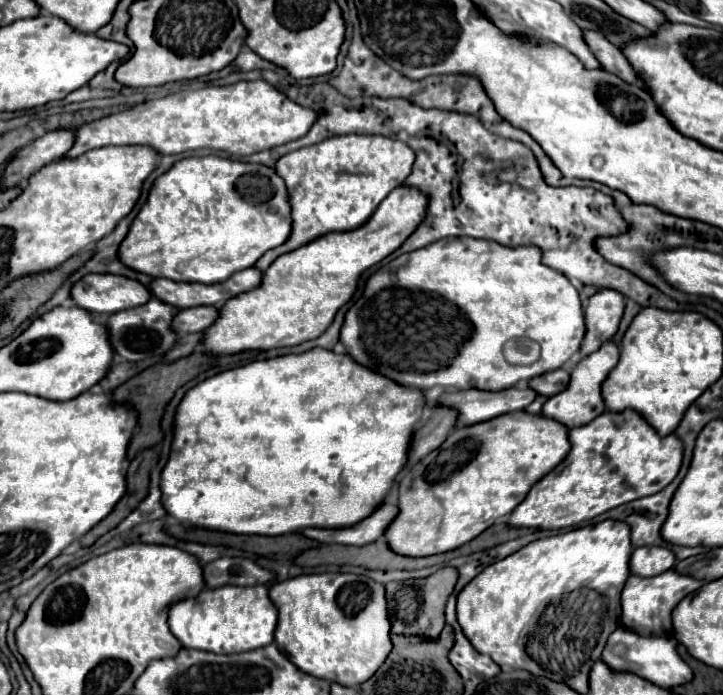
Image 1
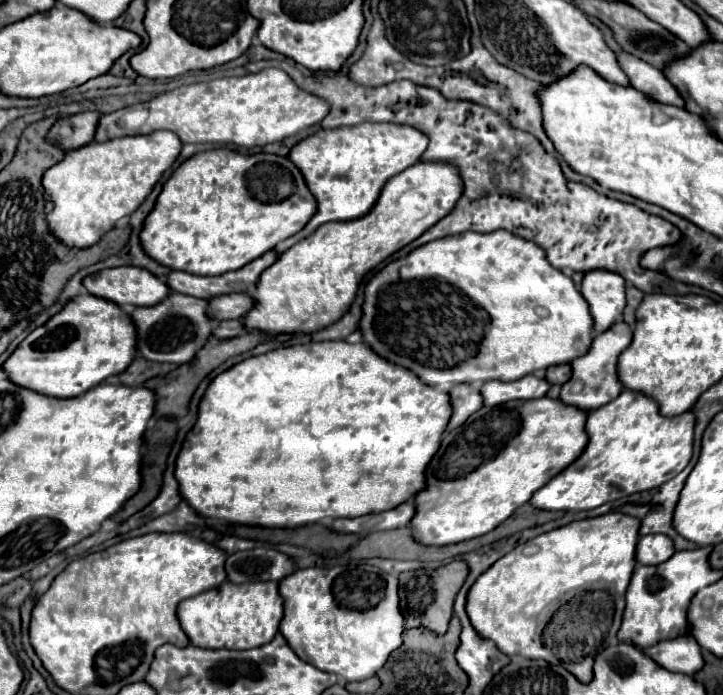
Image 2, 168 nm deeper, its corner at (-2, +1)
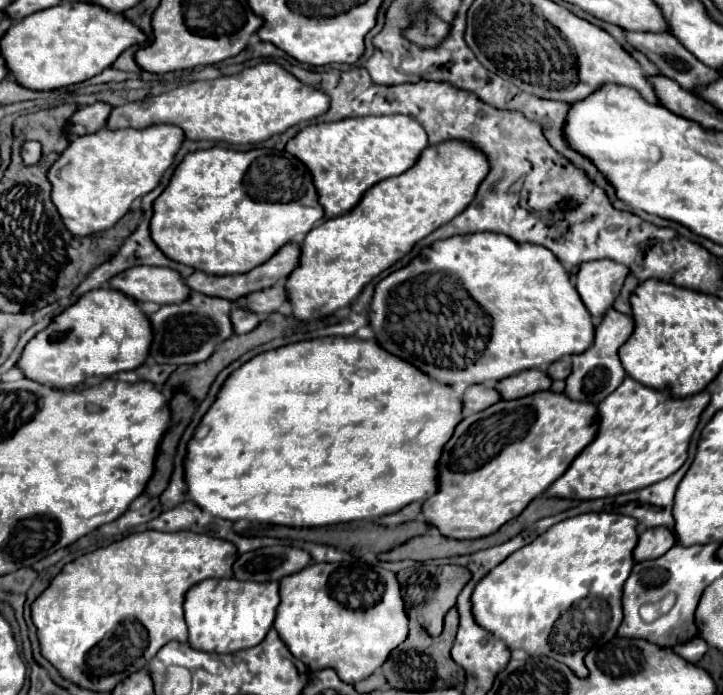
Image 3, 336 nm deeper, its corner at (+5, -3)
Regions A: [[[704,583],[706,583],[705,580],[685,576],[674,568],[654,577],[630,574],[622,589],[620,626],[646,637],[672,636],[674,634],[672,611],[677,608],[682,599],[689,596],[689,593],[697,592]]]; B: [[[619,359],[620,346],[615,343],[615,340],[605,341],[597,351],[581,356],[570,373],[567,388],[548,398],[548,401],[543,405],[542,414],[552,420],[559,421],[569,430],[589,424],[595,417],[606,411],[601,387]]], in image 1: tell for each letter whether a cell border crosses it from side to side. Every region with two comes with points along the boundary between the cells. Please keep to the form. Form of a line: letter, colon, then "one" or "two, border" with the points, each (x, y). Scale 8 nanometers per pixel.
A: one
B: one

